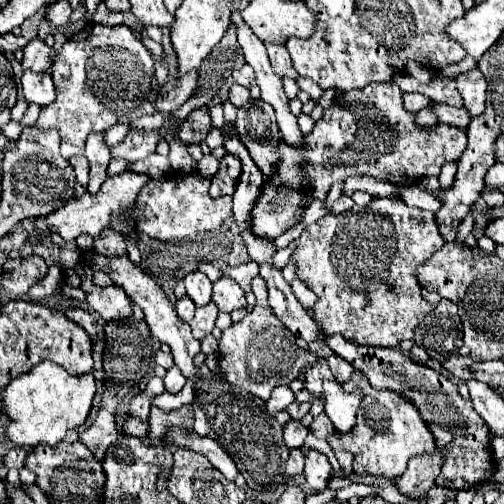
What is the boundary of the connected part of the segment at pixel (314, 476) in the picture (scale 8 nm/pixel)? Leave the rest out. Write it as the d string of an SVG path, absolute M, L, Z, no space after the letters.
M308 450L306 454L306 466L304 466L304 478L306 482L316 490L324 490L328 484L328 478L332 474L332 466L328 462L328 458L318 452L318 450Z

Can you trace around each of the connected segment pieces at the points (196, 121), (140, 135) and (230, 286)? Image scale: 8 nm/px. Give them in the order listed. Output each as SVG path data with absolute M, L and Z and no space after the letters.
M200 108L200 110L194 110L180 126L178 130L178 138L184 142L184 144L200 144L206 134L210 132L212 124L210 124L210 116L208 116L208 108Z
M132 128L120 144L110 148L110 156L122 158L128 162L136 162L136 160L142 160L148 154L156 152L156 146L158 146L158 132Z
M222 276L218 282L214 282L212 302L218 306L220 312L228 312L228 314L236 308L246 308L244 290L228 276Z

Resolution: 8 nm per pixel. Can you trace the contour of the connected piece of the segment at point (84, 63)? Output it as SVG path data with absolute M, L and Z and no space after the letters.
M88 24L84 30L68 38L56 52L52 80L56 86L56 100L42 108L36 126L40 130L56 130L60 134L60 154L66 160L84 154L84 142L90 132L106 132L114 124L132 124L140 116L156 112L154 100L158 96L158 82L154 76L154 60L128 26Z

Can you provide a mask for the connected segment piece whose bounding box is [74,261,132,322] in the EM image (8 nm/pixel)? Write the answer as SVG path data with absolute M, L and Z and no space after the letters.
M82 261L74 267L74 271L82 281L82 288L86 292L86 302L108 322L132 318L132 302L126 296L126 292L120 286L108 286L108 288L94 286L89 269L91 268Z

